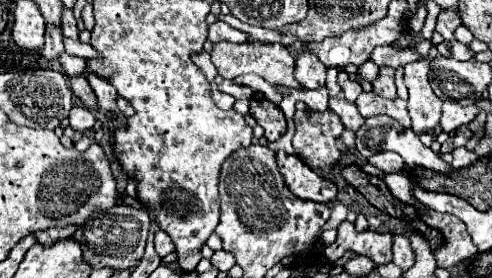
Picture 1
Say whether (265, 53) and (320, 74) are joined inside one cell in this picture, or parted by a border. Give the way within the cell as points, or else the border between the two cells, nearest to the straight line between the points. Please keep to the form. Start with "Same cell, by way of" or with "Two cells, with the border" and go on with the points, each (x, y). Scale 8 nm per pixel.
Two cells, with the border (296, 54), (294, 76), (296, 77), (296, 80), (300, 83), (300, 86), (302, 88)

